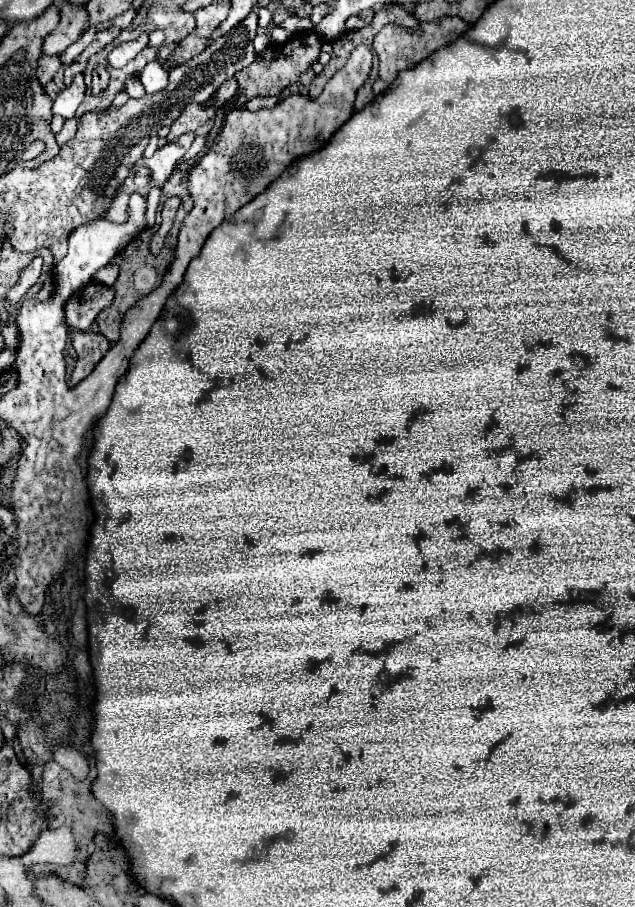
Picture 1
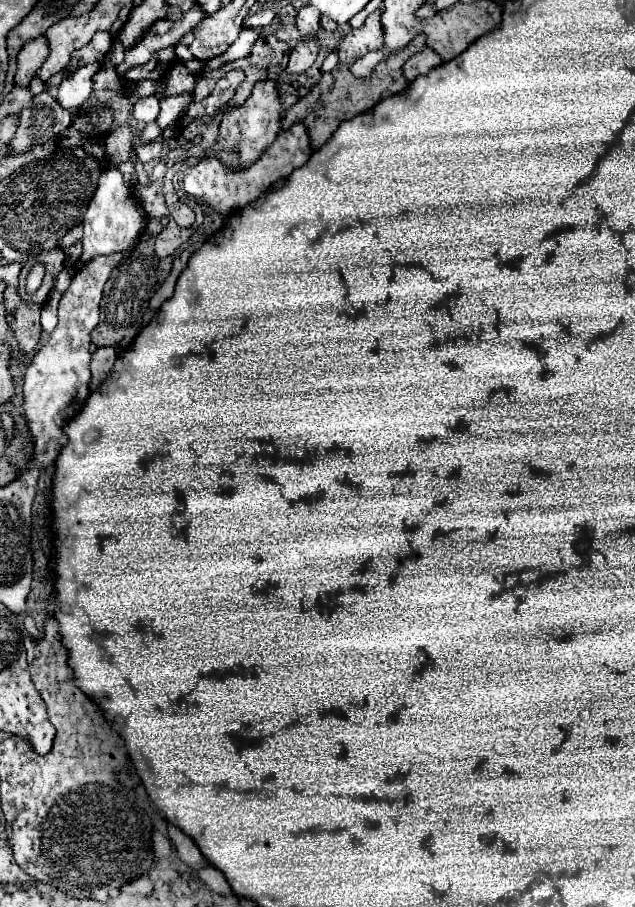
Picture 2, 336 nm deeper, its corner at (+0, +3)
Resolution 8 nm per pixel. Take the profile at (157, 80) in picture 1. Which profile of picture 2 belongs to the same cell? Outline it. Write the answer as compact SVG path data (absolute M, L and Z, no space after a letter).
M154 95L138 99L138 103L136 103L134 109L132 109L132 117L134 117L136 121L140 121L140 123L150 123L150 121L154 121L154 119L158 117L158 113L160 113L160 101L158 101L158 97L154 97Z

